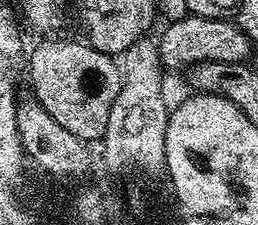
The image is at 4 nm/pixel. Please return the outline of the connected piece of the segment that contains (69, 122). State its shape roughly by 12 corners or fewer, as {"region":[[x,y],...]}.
{"region":[[89,42],[28,56],[33,99],[76,138],[101,141],[119,61]]}

